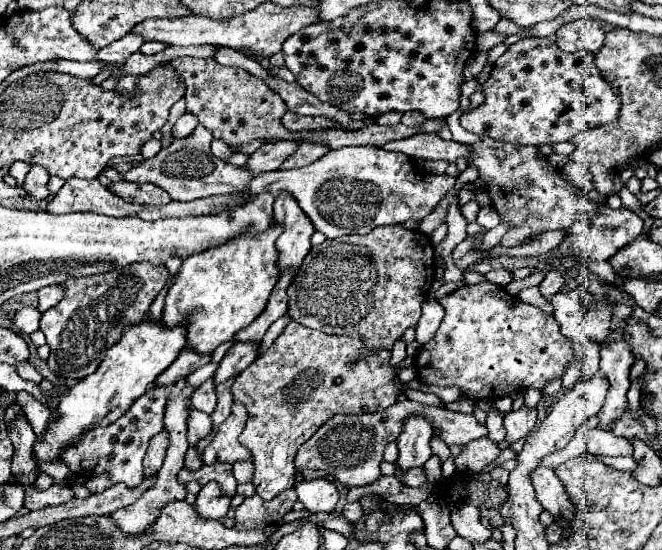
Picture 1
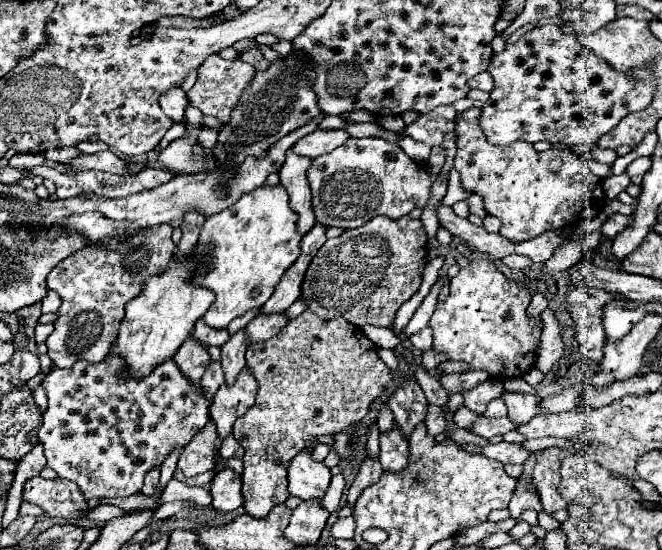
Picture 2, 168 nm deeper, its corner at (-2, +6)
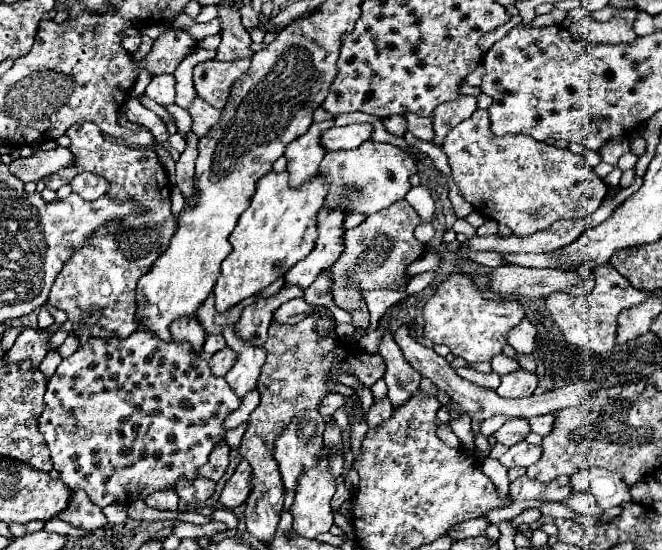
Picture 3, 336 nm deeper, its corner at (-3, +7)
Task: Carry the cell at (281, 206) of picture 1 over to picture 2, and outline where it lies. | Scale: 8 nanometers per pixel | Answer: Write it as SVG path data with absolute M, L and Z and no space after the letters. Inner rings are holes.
M292 148L286 152L286 162L280 168L280 184L290 196L290 208L300 216L298 232L306 234L314 224L314 212L310 208L310 184L306 184L306 172L310 168L310 158L298 156Z

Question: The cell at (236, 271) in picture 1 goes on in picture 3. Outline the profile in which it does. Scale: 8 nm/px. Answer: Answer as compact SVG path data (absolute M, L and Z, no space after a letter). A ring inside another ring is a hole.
M269 171L257 181L251 205L241 213L237 227L233 229L229 243L233 245L231 255L223 261L221 277L213 287L215 309L225 313L239 301L257 295L261 289L285 275L297 261L305 259L317 239L315 219L327 195L327 185L321 177L305 183L299 189L287 185L287 173Z

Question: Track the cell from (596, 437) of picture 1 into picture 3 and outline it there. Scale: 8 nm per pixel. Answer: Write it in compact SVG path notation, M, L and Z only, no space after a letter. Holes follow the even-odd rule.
M541 415L541 417L531 417L529 419L529 425L531 425L531 431L533 433L539 433L541 437L549 435L553 431L553 425L555 425L555 415Z

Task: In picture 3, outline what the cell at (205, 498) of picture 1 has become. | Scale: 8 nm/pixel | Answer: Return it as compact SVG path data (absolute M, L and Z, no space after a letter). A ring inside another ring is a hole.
M241 461L235 473L231 475L231 479L225 483L219 495L219 505L223 505L225 509L235 509L243 505L245 499L249 497L249 475L251 475L249 463Z

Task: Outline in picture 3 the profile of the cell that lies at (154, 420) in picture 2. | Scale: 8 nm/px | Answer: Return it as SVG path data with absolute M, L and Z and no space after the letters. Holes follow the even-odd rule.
M137 329L133 335L127 339L111 339L111 343L99 343L99 339L91 339L91 343L85 343L79 347L71 357L63 359L61 365L57 367L55 375L47 382L47 389L44 395L46 403L45 409L39 417L39 431L47 441L47 447L51 449L51 461L53 469L59 471L59 477L67 487L71 489L83 489L89 499L99 505L107 507L111 503L121 503L127 505L137 499L145 499L149 493L157 489L167 489L175 487L175 481L185 475L187 479L197 477L197 467L207 461L207 455L211 453L211 447L223 439L223 419L239 407L239 397L233 393L233 389L227 385L223 377L211 375L211 369L207 367L207 361L201 359L199 355L191 353L187 343L163 343L161 339L155 339L155 335L147 335L147 331Z

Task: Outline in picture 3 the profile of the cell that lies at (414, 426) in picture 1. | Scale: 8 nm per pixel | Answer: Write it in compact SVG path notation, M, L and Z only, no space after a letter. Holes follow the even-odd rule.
M389 329L379 345L379 355L385 359L385 365L387 365L387 371L385 371L385 383L389 387L387 397L393 403L393 407L401 407L413 397L413 393L419 391L421 375L405 361Z

